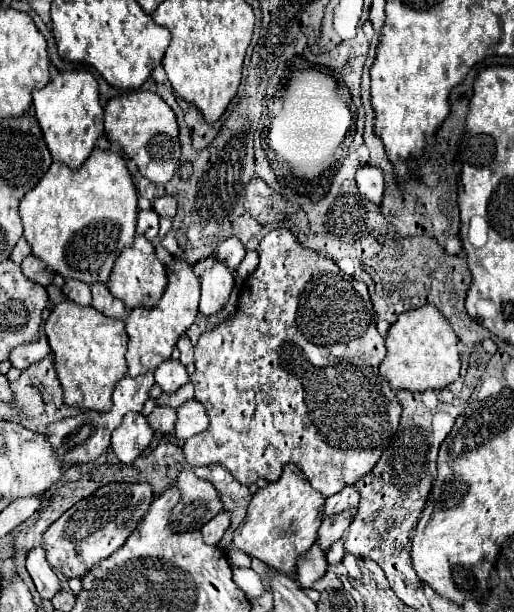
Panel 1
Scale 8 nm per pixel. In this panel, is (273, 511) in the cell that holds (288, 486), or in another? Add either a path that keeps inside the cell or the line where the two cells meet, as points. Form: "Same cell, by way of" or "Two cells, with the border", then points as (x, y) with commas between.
Same cell, by way of (282, 497)

